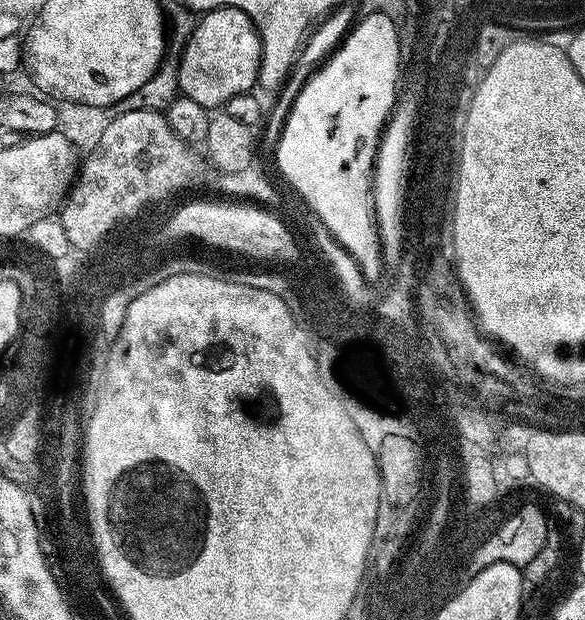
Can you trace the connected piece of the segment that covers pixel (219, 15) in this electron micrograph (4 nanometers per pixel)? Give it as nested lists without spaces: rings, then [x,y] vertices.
[[[214,8],[199,17],[196,29],[191,30],[180,60],[180,89],[183,95],[209,110],[220,110],[235,95],[251,93],[257,87],[260,75],[260,35],[254,22],[237,8]]]

